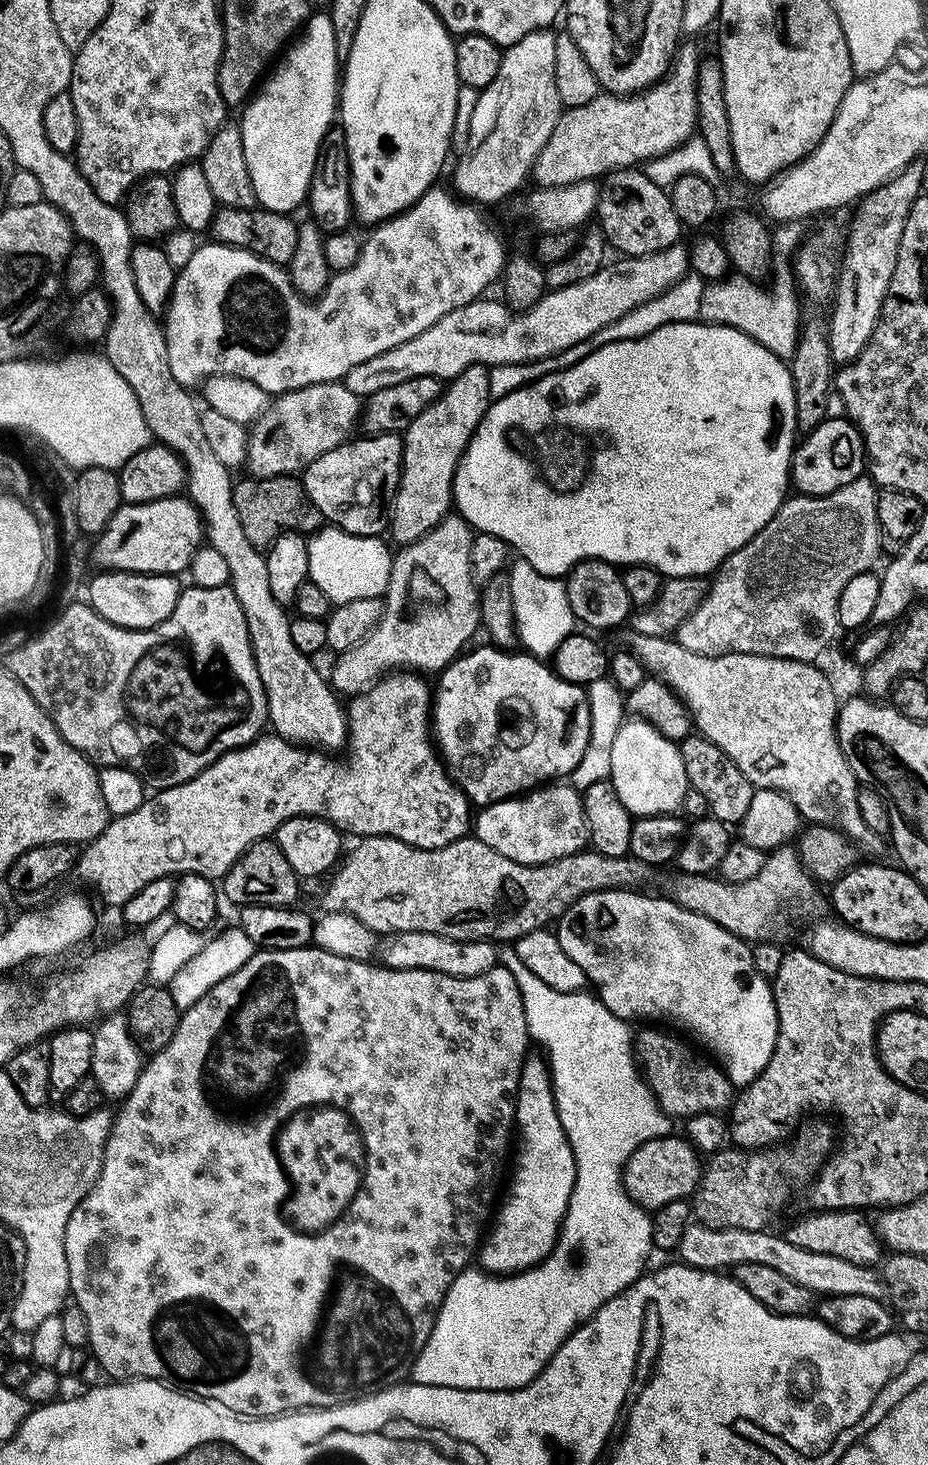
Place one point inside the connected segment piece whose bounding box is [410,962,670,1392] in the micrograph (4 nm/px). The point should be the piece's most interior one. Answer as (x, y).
(493, 1332)

